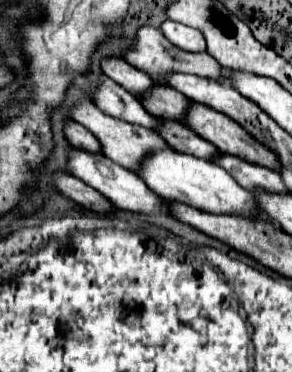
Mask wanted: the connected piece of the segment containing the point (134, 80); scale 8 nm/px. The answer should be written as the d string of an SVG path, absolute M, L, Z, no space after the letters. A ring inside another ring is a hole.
M101 58L101 70L131 94L143 94L149 86L153 86L153 80L143 70L131 66L123 58Z

